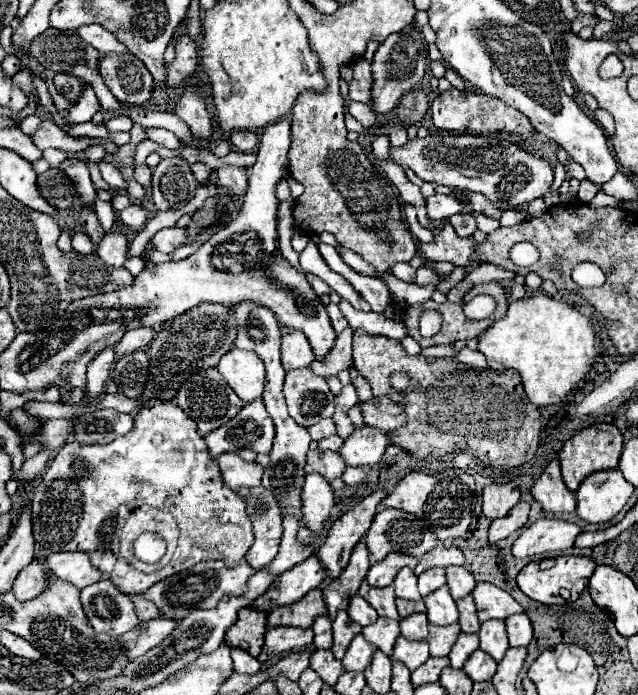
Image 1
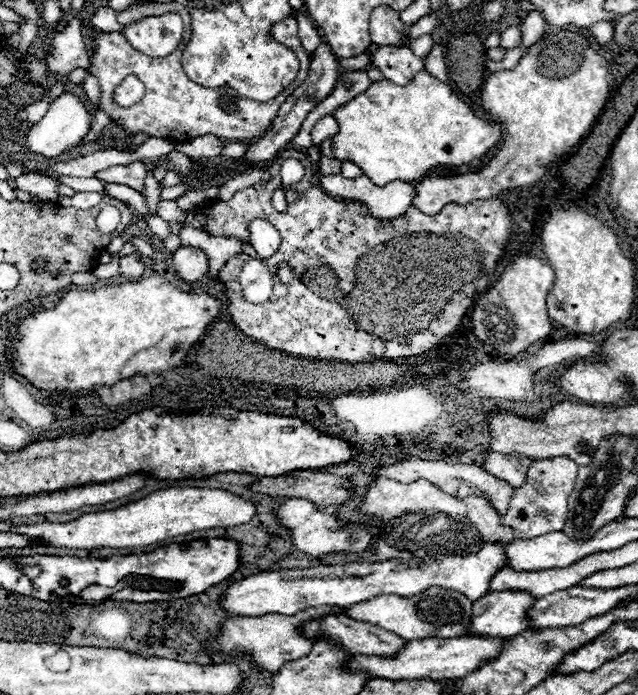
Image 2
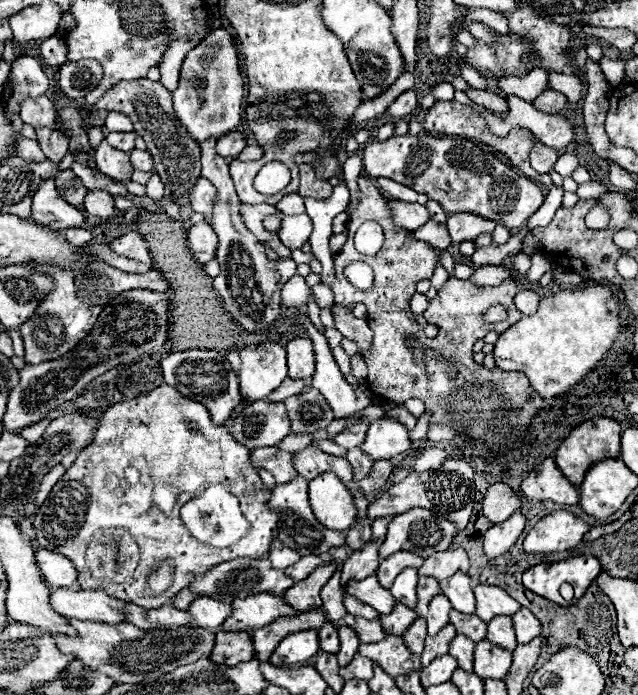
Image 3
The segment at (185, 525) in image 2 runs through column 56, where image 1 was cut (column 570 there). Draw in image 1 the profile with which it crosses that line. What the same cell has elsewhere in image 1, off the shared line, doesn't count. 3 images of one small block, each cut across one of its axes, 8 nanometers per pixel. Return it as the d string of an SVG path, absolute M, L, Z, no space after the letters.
M542 518L542 520L536 520L530 528L526 528L524 534L514 542L512 554L516 558L526 558L542 552L568 550L574 546L574 540L578 534L580 534L580 528L572 522Z

